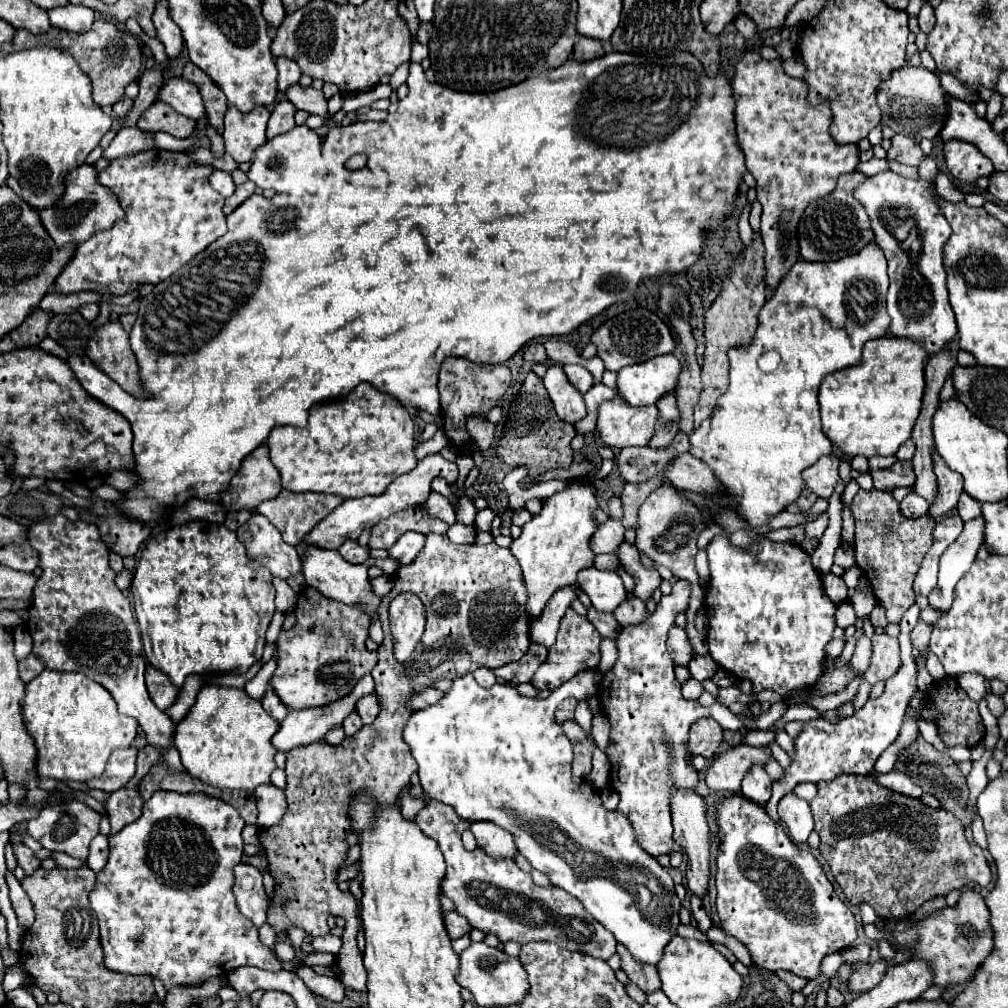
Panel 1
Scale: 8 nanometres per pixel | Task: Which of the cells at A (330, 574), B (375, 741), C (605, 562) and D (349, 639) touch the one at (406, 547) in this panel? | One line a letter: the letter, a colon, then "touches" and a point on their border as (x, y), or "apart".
A: touches (395, 560)
B: touches (418, 553)
C: apart
D: apart

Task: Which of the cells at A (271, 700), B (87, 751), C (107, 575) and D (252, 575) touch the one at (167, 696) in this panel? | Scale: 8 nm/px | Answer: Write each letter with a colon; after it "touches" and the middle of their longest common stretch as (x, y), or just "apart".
A: apart
B: apart
C: touches (149, 693)
D: touches (165, 674)

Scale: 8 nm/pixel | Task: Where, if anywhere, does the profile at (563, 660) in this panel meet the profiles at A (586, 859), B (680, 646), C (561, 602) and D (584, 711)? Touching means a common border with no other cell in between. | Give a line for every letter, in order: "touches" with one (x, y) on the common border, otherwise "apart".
A: touches (568, 680)
B: apart
C: touches (558, 627)
D: apart

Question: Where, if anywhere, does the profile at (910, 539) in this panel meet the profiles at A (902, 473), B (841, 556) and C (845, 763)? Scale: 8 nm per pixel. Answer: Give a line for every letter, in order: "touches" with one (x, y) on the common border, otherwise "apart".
A: touches (883, 491)
B: touches (854, 554)
C: touches (905, 611)

